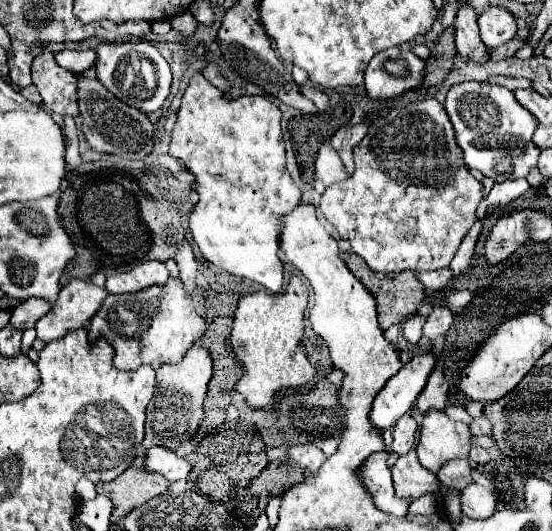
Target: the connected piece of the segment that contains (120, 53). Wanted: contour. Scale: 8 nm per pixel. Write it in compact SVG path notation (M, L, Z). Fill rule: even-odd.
M102 43L98 49L98 63L96 63L96 75L102 79L104 87L112 93L116 93L118 99L126 101L132 107L142 107L142 111L158 111L164 103L164 99L170 93L170 67L162 57L158 55L156 49L152 49L150 43L120 43L120 45L110 45ZM134 53L134 57L132 57ZM132 57L132 71L128 71Z

